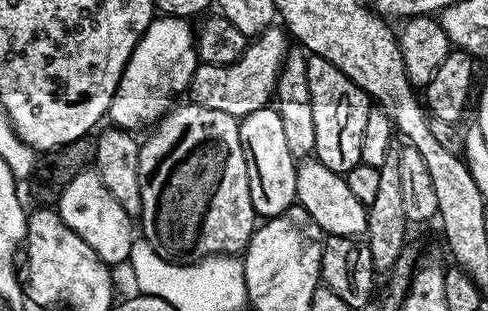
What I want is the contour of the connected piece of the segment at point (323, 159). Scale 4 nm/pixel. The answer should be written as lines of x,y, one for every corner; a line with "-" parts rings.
310,55
307,59
307,86
311,86
311,114
315,118
315,159
328,170
344,174
361,163
363,129
367,126
367,114
371,97
343,70
331,66
327,58

